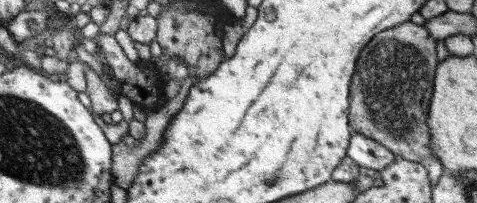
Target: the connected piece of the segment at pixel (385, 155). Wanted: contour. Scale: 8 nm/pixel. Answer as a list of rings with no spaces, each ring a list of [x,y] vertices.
[[[354,132],[350,138],[347,156],[359,166],[379,172],[388,167],[395,159],[395,155],[381,143],[357,132]]]

